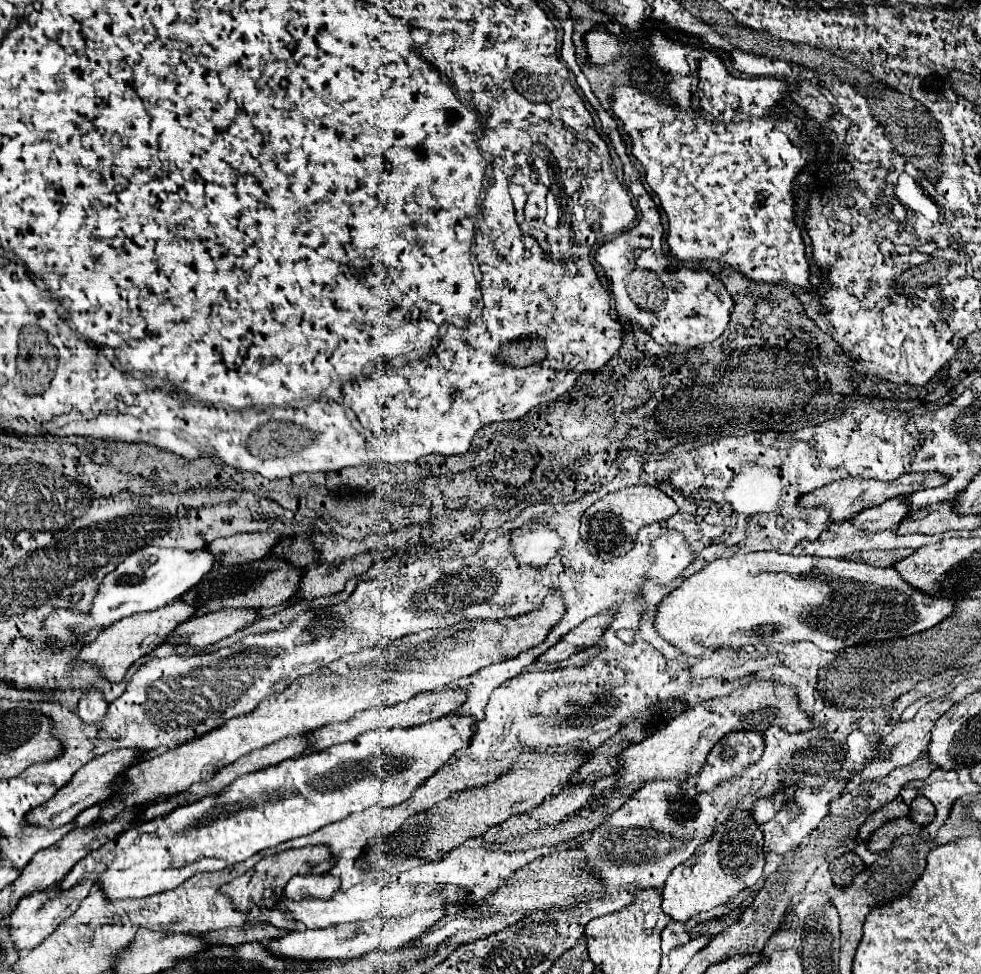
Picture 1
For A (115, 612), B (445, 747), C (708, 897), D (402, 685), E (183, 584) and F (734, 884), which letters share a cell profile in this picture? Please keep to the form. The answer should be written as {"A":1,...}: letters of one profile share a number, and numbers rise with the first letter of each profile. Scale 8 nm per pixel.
{"A":1,"B":2,"C":3,"D":4,"E":1,"F":3}

